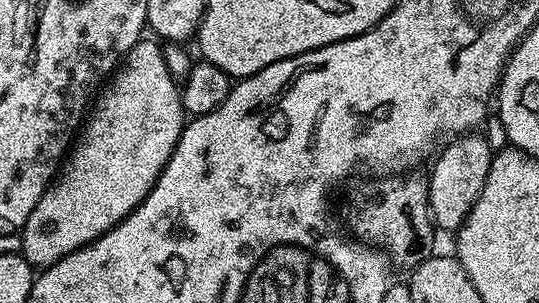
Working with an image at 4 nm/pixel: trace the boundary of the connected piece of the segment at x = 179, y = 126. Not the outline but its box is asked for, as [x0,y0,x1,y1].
[19,39,187,269]

